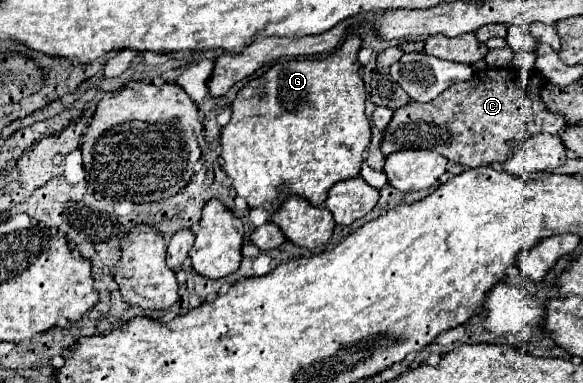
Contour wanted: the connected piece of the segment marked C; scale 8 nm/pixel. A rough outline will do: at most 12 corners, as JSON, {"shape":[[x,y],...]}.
{"shape":[[482,68],[394,112],[388,156],[466,168],[512,158],[566,118],[536,70]]}

